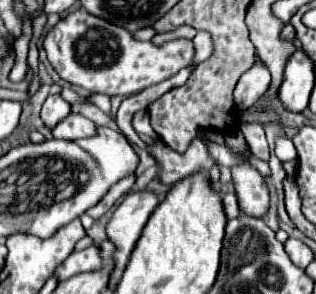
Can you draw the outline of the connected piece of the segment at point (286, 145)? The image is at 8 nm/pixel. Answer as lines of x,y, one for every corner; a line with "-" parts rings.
282,136
282,138
276,140
276,150
274,150
274,152
276,152
276,156
280,158
280,162
294,162
294,160
298,158
292,140
286,138
286,136

